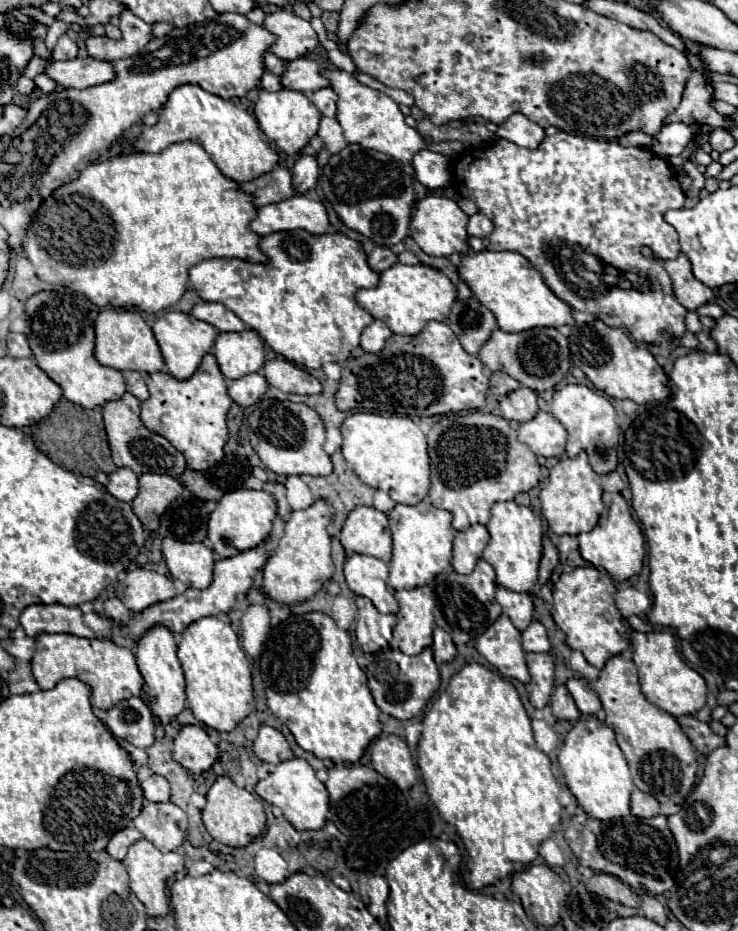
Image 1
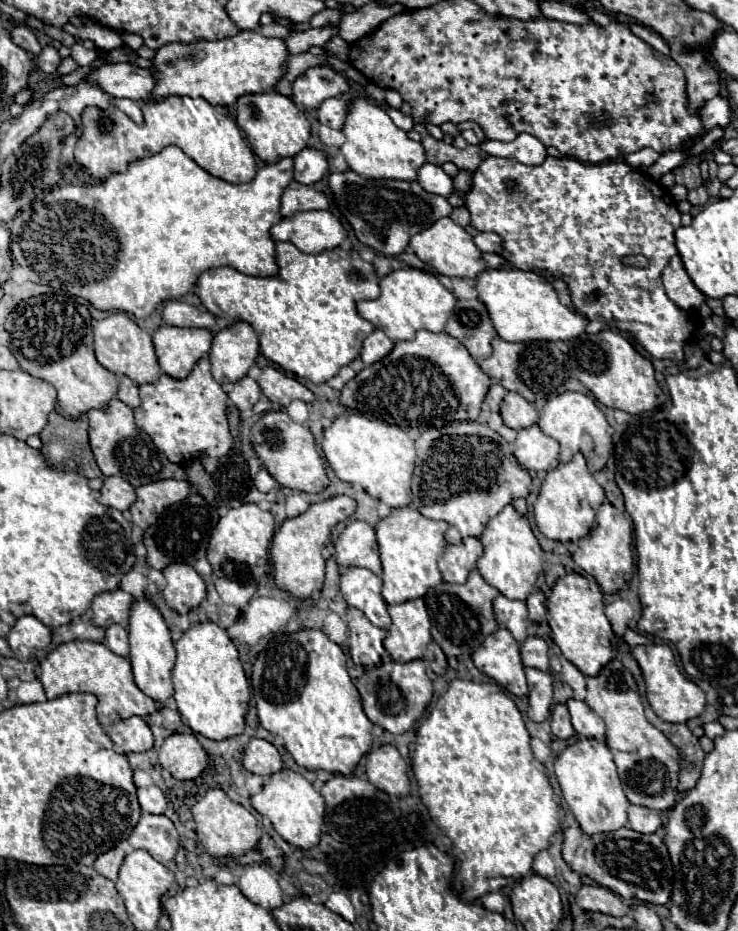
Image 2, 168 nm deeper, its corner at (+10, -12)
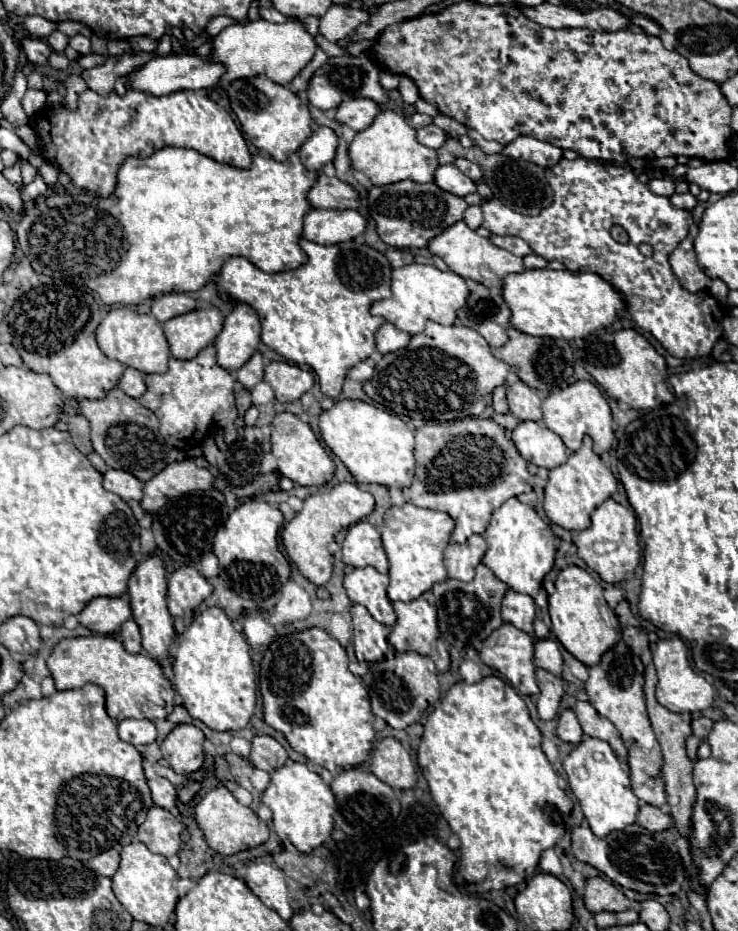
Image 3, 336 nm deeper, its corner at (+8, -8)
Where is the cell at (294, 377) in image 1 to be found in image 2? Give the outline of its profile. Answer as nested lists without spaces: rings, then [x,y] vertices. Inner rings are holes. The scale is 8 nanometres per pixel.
[[[276,367],[262,369],[262,377],[258,379],[258,385],[272,403],[278,403],[282,407],[288,407],[296,399],[304,403],[312,403],[316,399],[310,389],[306,389],[300,381],[296,381],[294,377],[286,375]]]

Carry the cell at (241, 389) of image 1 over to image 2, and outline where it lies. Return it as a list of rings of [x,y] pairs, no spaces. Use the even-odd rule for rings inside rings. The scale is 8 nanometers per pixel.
[[[244,377],[240,379],[238,383],[234,383],[228,391],[228,397],[230,401],[236,405],[238,411],[246,411],[246,409],[252,409],[254,403],[260,399],[262,391],[258,387],[258,383],[250,377]]]

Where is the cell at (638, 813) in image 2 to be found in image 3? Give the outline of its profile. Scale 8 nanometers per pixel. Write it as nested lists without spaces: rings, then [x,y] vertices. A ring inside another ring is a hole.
[[[646,803],[640,805],[636,823],[642,825],[644,829],[650,829],[652,833],[654,833],[654,831],[664,831],[664,829],[668,829],[668,827],[674,825],[672,815],[664,813],[662,809],[658,809],[658,807],[654,807],[654,805],[646,805]]]

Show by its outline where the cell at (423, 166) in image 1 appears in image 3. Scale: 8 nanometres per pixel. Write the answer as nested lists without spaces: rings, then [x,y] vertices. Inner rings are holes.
[[[440,165],[434,181],[440,189],[446,189],[448,193],[454,193],[458,197],[466,197],[468,193],[476,191],[476,183],[466,177],[456,165]]]

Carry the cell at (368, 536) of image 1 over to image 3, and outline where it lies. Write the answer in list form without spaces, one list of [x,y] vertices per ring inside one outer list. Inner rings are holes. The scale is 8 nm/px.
[[[368,521],[354,523],[342,543],[342,561],[350,567],[376,567],[388,573],[388,559],[382,547],[380,531]]]

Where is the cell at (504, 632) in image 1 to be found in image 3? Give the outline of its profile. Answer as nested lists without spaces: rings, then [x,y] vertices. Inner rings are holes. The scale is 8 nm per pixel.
[[[504,623],[500,629],[496,629],[484,641],[480,657],[482,657],[484,665],[488,665],[492,669],[498,669],[520,695],[538,695],[536,665],[534,665],[534,639],[528,633],[522,633],[514,625]]]

